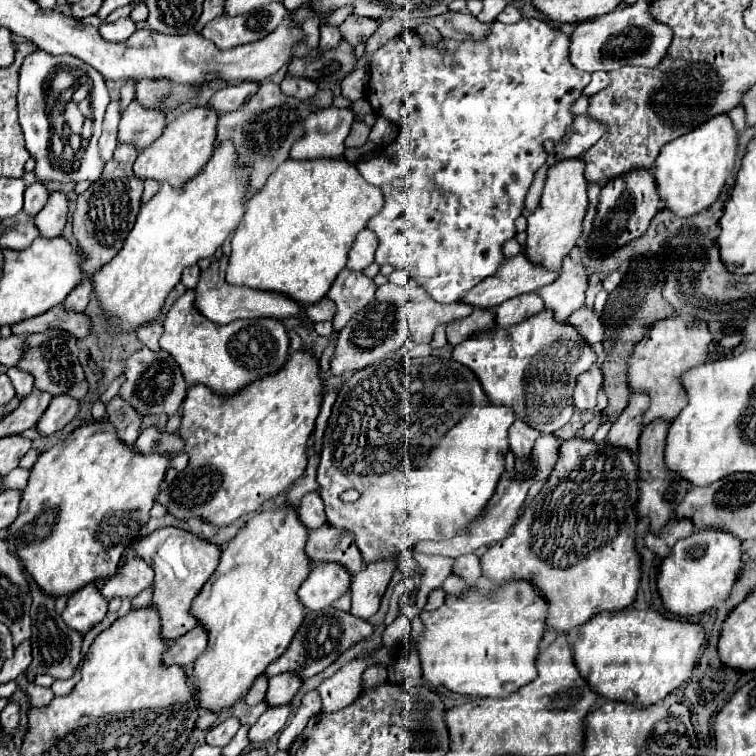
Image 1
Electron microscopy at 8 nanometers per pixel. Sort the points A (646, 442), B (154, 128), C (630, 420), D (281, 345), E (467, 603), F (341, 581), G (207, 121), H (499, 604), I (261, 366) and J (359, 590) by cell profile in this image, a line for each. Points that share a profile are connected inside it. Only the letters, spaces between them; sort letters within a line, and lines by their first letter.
A
B
C
D I
E H
F
G
J

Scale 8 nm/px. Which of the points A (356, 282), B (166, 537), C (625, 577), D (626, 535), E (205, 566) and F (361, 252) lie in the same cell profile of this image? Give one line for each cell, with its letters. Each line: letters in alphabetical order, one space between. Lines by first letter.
A
B E
C D
F

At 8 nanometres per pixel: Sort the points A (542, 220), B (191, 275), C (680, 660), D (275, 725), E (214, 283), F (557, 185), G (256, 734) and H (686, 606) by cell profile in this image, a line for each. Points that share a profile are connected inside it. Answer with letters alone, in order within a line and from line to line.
A F
B
C
D G
E
H

